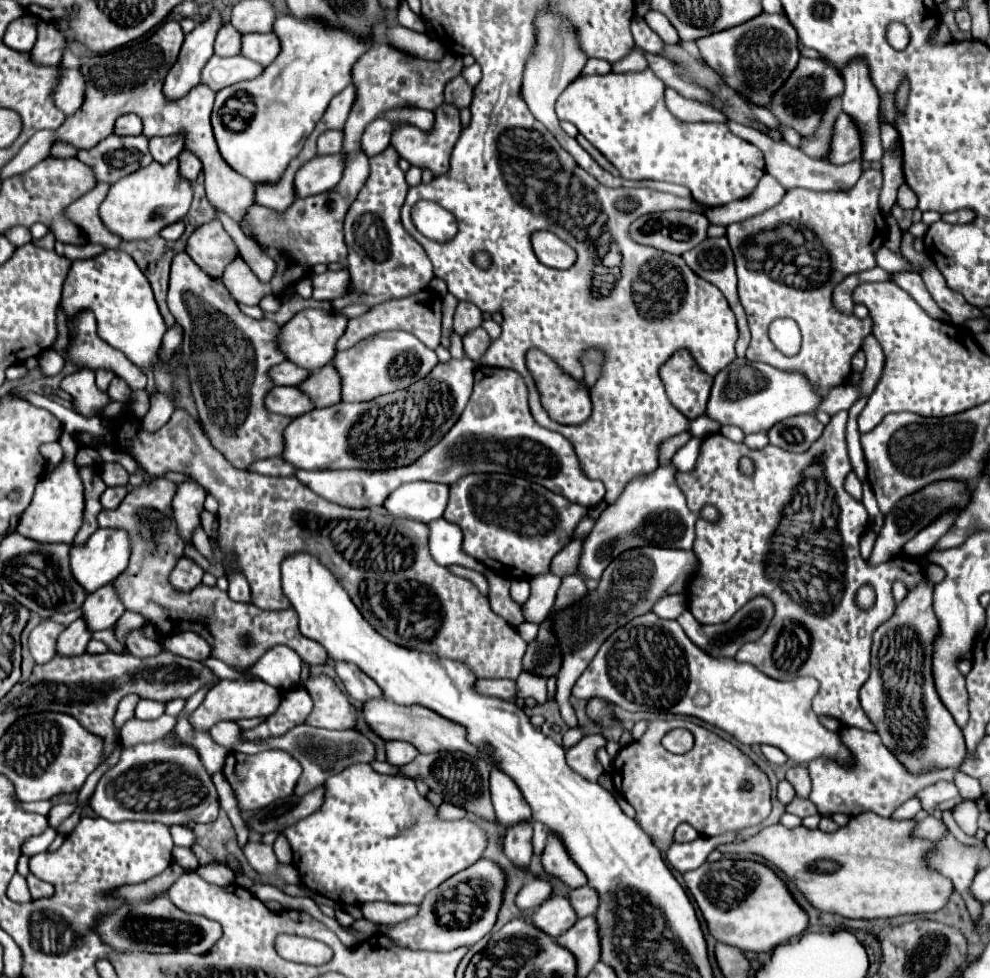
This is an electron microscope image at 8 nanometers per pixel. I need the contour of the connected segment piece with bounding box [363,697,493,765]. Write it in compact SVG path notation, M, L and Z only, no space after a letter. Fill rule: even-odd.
M373 699L365 703L365 721L375 729L375 733L379 733L381 739L385 741L393 741L393 739L401 739L401 741L409 741L417 747L419 753L437 753L437 751L451 751L451 749L459 749L465 751L469 755L479 755L481 759L485 759L489 765L493 765L477 747L473 747L471 743L467 743L465 739L465 729L461 725L451 725L451 721L439 717L435 711L421 707L421 705L395 705L391 699Z

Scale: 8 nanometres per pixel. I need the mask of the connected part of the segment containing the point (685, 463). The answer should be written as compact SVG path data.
M693 437L687 445L683 445L675 457L673 457L673 463L677 465L679 471L691 471L691 467L695 465L697 461L697 455L699 455L699 445L703 443L701 437Z

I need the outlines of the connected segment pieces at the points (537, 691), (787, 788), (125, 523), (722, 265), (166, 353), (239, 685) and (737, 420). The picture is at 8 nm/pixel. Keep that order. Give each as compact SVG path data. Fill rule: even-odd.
M523 671L517 679L519 691L517 697L525 699L525 697L533 697L537 703L545 703L547 701L547 687L545 687L545 679L543 677L535 677L533 673Z
M779 781L779 787L777 787L777 797L783 805L787 805L793 797L795 797L795 789L789 781Z
M165 477L153 479L151 483L135 487L131 493L127 493L123 503L115 511L103 509L99 513L99 527L125 529L131 535L133 553L129 567L115 579L115 587L123 599L125 609L141 613L163 635L171 635L171 621L189 621L195 631L199 631L199 635L209 641L209 645L213 647L213 657L221 659L229 667L245 669L275 645L291 647L309 665L325 663L325 649L319 643L301 635L301 631L297 629L297 613L293 609L263 611L255 605L231 601L225 591L217 587L207 587L203 583L189 593L179 593L169 585L167 577L177 563L177 553L181 553L181 547L185 547L185 543L177 535L171 511L175 489L177 483L171 483ZM243 635L251 637L249 647L243 645Z
M717 237L717 239L707 239L703 241L701 245L697 245L695 249L687 251L685 255L681 255L685 259L685 263L691 267L691 271L695 275L699 275L701 279L713 283L723 295L725 299L729 301L729 307L733 309L735 317L737 317L737 327L739 327L739 341L737 341L737 357L745 357L745 351L747 351L747 345L749 345L749 327L747 327L747 317L745 317L745 311L739 303L739 297L737 297L737 275L735 275L735 261L733 261L733 253L731 253L731 247L729 247L729 241L727 237Z
M179 325L171 327L169 333L165 333L163 337L163 361L171 357L171 353L175 353L175 349L181 345L181 339L183 339L183 331Z
M227 679L213 687L205 701L191 713L191 723L199 731L209 731L219 721L235 721L235 719L251 719L251 717L267 717L271 715L271 697L277 699L275 689L261 679Z
M735 359L731 365L727 365L721 373L715 375L705 413L721 425L737 425L745 433L745 445L749 449L763 449L769 443L767 431L773 425L787 417L815 413L823 397L825 393L819 391L799 371L779 371L767 363Z

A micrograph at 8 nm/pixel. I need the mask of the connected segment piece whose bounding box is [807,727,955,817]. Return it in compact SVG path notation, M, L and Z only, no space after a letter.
M841 727L837 733L843 739L843 745L851 749L855 765L835 765L835 761L811 761L807 765L813 781L809 799L817 805L819 815L845 813L853 817L863 811L873 811L879 813L881 817L889 817L901 803L915 797L919 789L933 785L937 781L953 781L955 775L953 769L929 769L927 773L921 775L909 773L899 763L899 759L893 757L893 753L883 745L877 733L861 731L855 727Z

